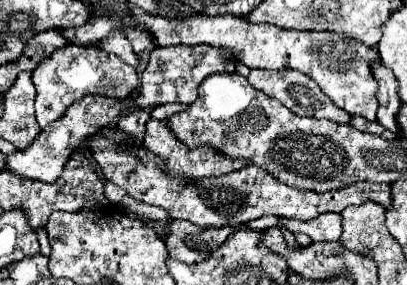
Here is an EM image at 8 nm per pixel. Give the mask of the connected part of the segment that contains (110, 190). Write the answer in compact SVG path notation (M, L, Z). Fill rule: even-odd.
M103 181L103 185L105 185L105 195L107 195L107 199L111 201L111 203L119 203L123 197L125 197L125 191L121 189L121 187L117 187L117 185L113 185L111 181Z

